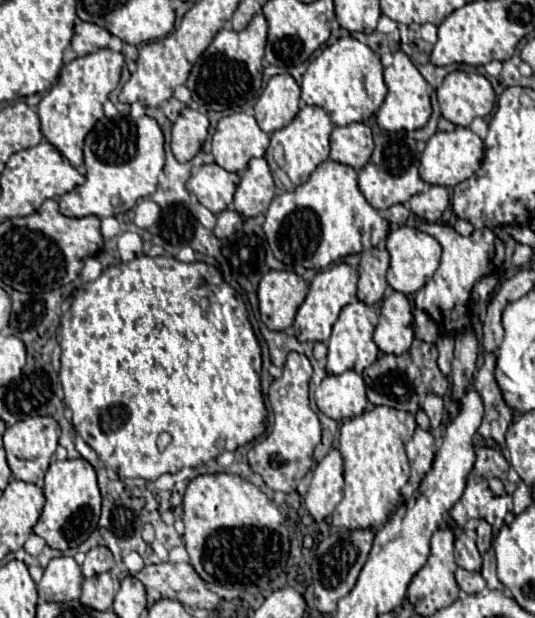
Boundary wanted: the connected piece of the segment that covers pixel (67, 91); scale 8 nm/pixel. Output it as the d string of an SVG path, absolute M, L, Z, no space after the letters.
M109 48L71 60L61 68L57 84L37 104L43 136L71 162L73 168L83 164L83 138L103 116L103 102L117 88L123 68L123 54Z

